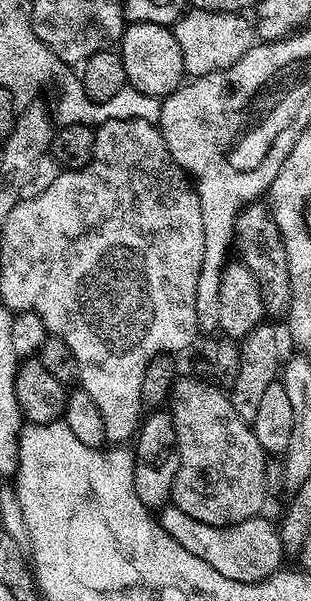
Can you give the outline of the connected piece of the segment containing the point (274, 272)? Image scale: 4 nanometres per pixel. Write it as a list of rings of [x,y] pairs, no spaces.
[[[251,204],[238,214],[234,225],[234,246],[242,253],[240,255],[242,265],[250,269],[252,276],[256,276],[256,284],[260,286],[260,296],[266,314],[269,317],[285,319],[289,315],[292,304],[288,256],[271,211],[265,205],[263,206]]]

